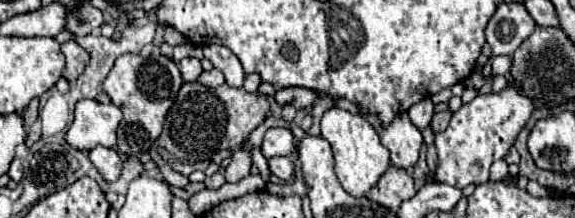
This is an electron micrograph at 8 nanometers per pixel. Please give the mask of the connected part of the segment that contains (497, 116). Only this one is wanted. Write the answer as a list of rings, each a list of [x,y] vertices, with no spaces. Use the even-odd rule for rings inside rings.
[[[508,84],[508,88],[500,94],[478,94],[472,102],[462,104],[462,108],[454,112],[448,128],[438,132],[434,138],[440,164],[436,174],[430,174],[426,180],[432,182],[436,178],[438,182],[446,182],[460,190],[468,184],[488,182],[490,164],[508,154],[508,148],[514,144],[532,110],[532,100],[520,96],[516,84]]]

